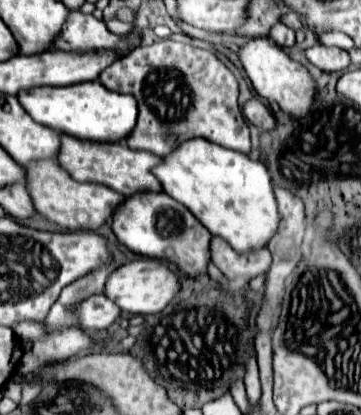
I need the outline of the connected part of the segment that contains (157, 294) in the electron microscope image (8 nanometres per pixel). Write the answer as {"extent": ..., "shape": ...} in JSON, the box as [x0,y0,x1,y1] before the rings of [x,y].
{"extent":[104,260,180,314],"shape":[[[132,260],[122,264],[118,270],[114,270],[104,286],[104,296],[108,296],[122,312],[128,314],[156,314],[174,298],[174,294],[180,290],[178,278],[158,260]]]}

